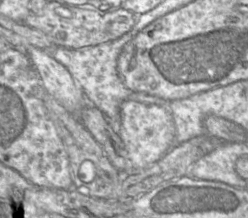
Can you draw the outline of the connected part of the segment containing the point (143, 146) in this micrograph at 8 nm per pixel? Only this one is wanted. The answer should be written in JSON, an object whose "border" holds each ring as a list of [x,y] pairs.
{"border":[[[126,100],[121,105],[118,134],[134,169],[143,170],[160,160],[175,146],[175,124],[170,110],[162,105]]]}

